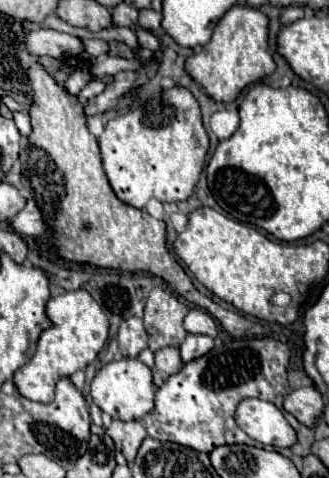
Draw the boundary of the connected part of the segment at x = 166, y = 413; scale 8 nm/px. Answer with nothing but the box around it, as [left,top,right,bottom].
[143,337,289,453]

